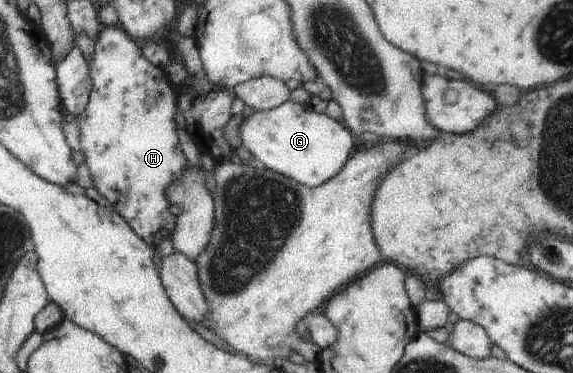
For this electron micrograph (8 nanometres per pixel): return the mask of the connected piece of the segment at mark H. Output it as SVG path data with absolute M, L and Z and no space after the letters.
M102 25L95 40L93 61L91 61L89 65L89 75L92 84L91 92L89 93L88 103L84 111L81 115L76 117L76 123L79 129L80 151L83 152L85 164L87 164L87 168L89 168L91 172L92 187L100 194L102 202L109 204L109 206L113 206L115 212L129 224L133 232L135 232L137 236L140 236L147 246L156 250L157 246L161 244L161 241L171 238L177 218L177 216L169 211L169 206L171 206L172 202L168 199L168 189L174 183L177 183L188 169L188 159L180 147L179 137L177 136L178 132L176 131L175 117L177 116L178 107L176 105L177 89L169 82L162 69L153 65L153 63L143 57L140 43L129 36L119 25Z

